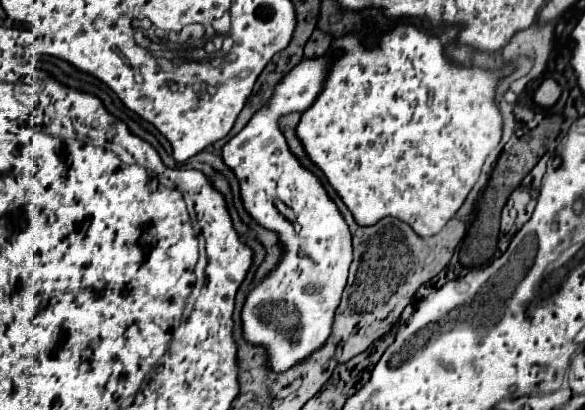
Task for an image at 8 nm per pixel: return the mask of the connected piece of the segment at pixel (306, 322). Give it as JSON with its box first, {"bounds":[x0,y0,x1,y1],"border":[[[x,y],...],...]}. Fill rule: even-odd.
{"bounds":[221,51,353,373],"border":[[[329,51],[313,59],[303,57],[273,87],[269,101],[221,151],[223,161],[235,171],[241,183],[245,209],[259,221],[259,225],[279,233],[279,241],[285,249],[283,261],[275,267],[275,271],[249,293],[241,315],[245,339],[249,343],[265,345],[271,355],[271,369],[277,373],[287,371],[325,343],[353,261],[351,233],[343,215],[335,201],[327,195],[321,179],[303,167],[291,153],[279,129],[279,119],[283,115],[293,111],[303,113],[315,103],[315,97],[323,91],[327,73],[337,57],[339,51]],[[277,201],[293,211],[295,221],[289,221],[277,209]]]}

